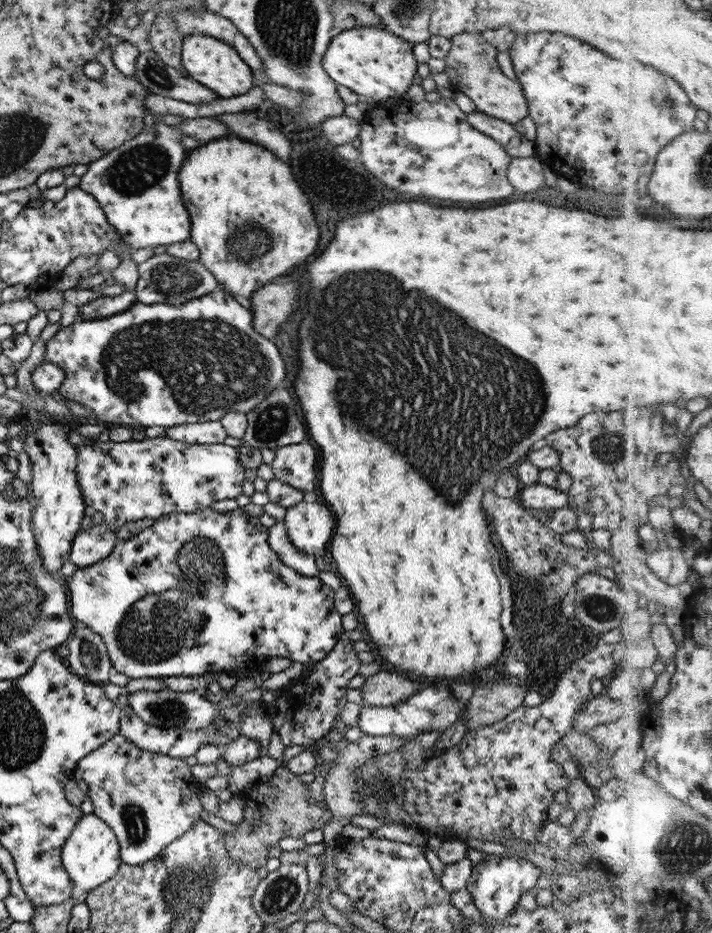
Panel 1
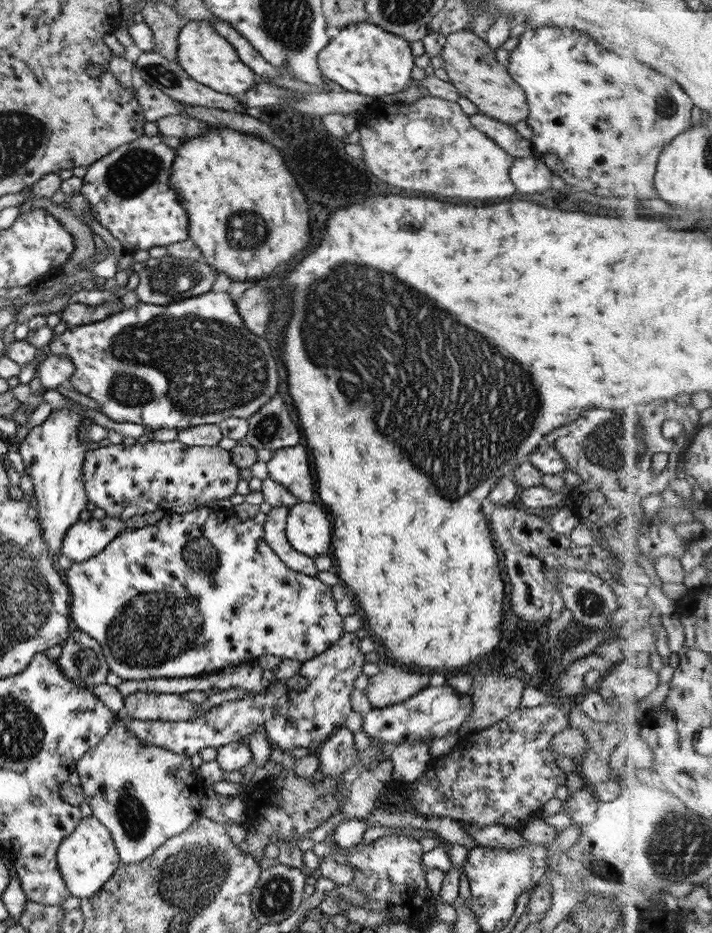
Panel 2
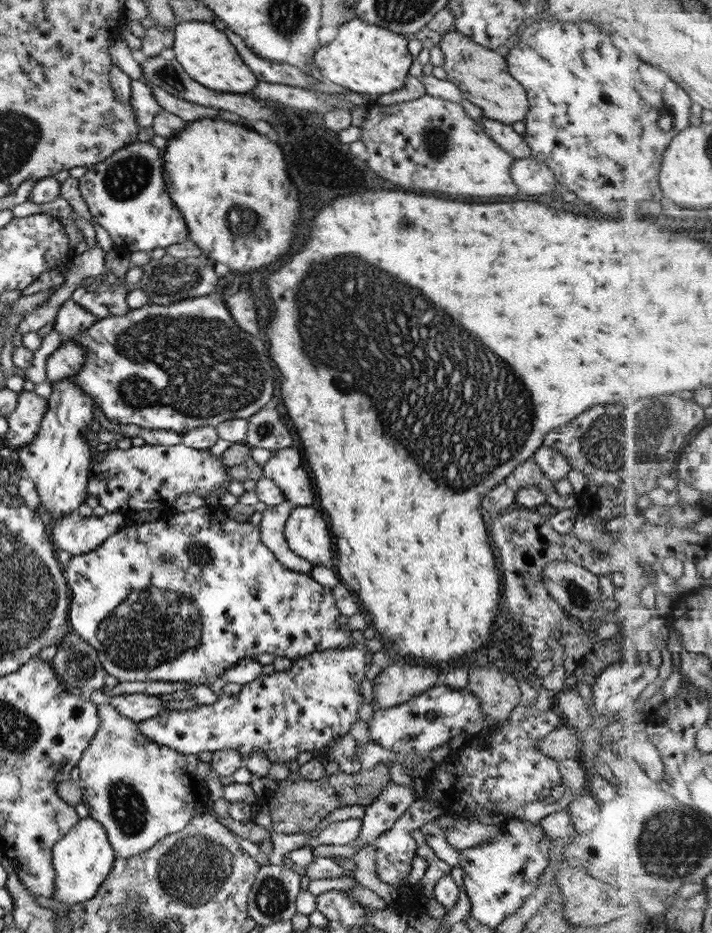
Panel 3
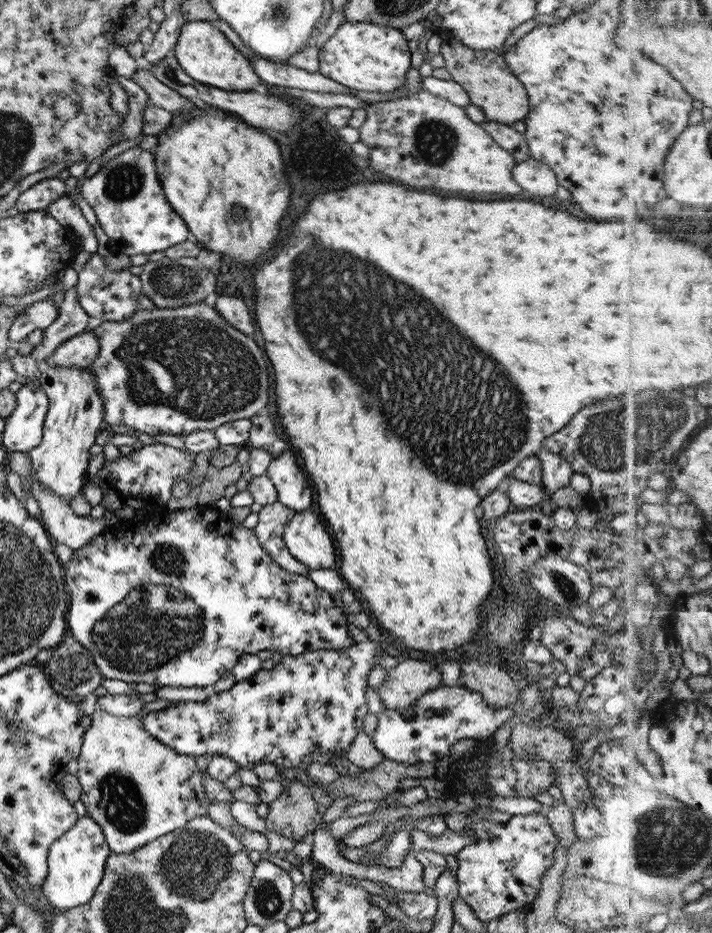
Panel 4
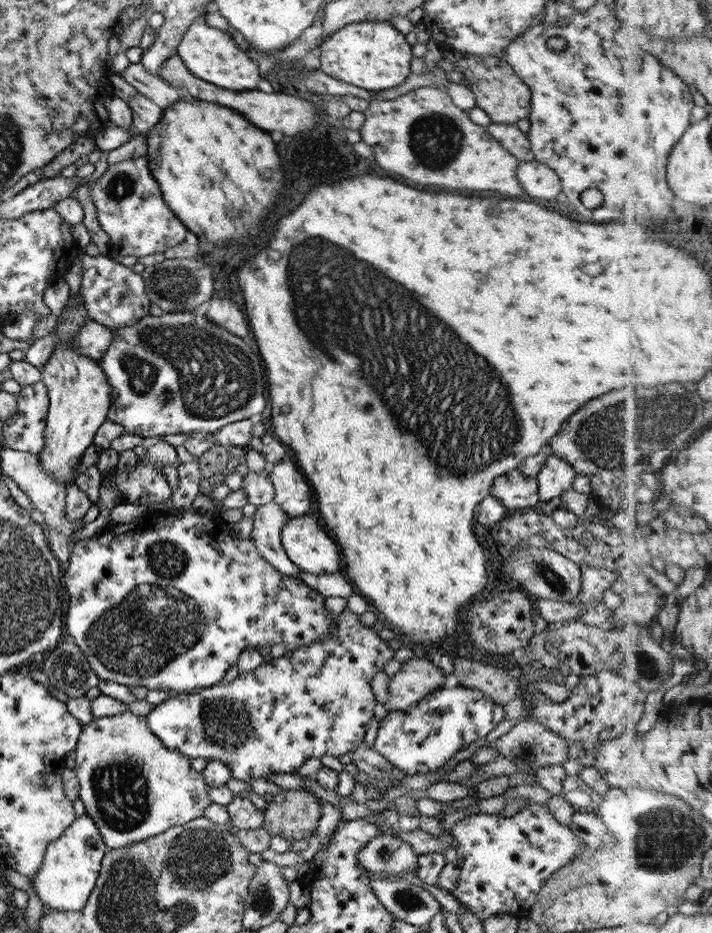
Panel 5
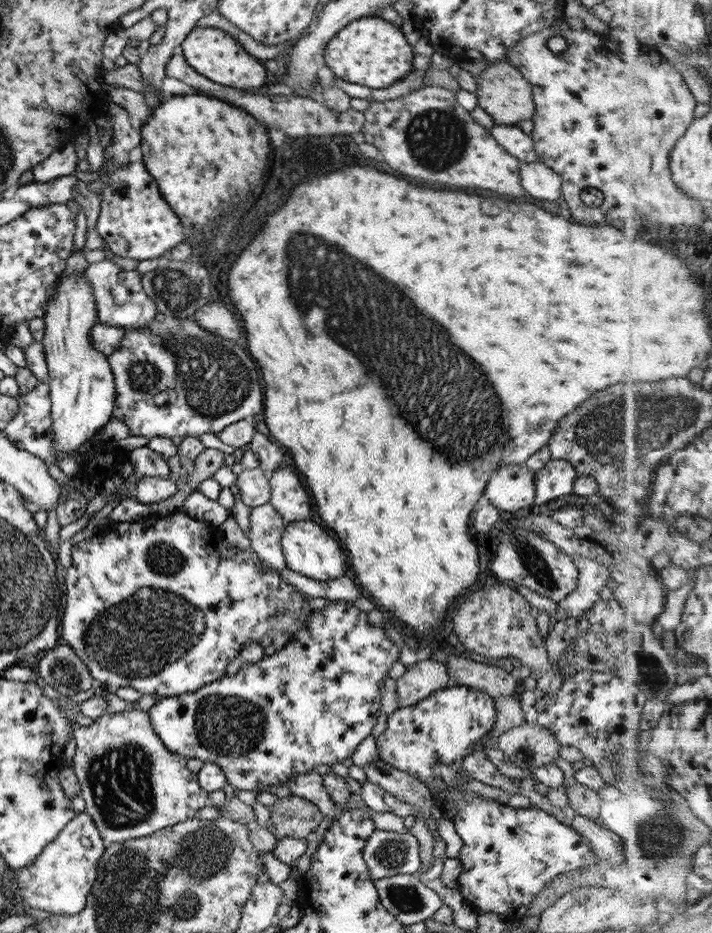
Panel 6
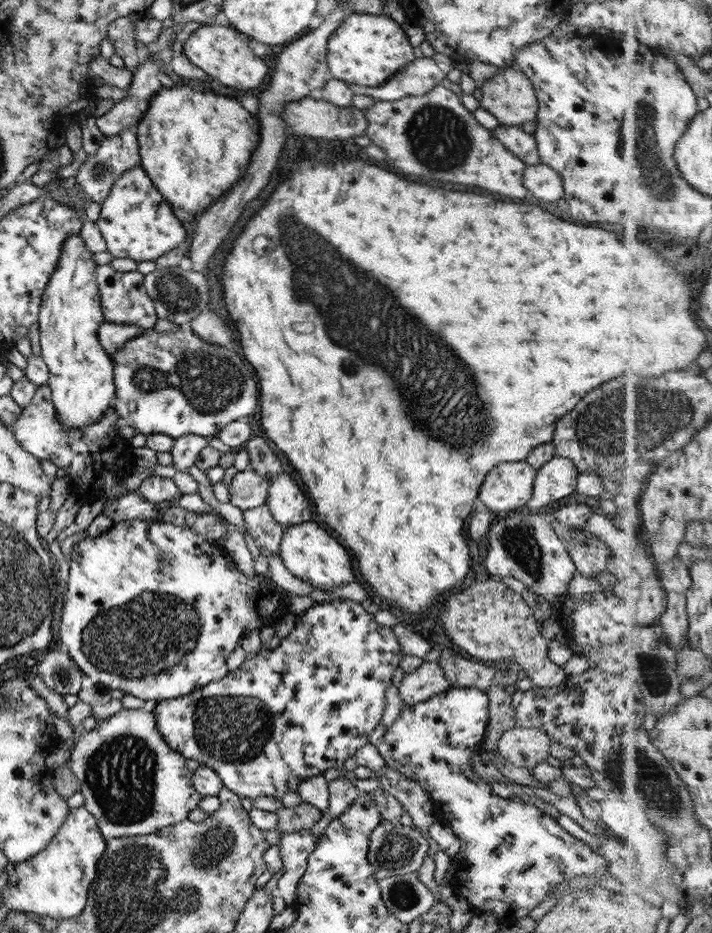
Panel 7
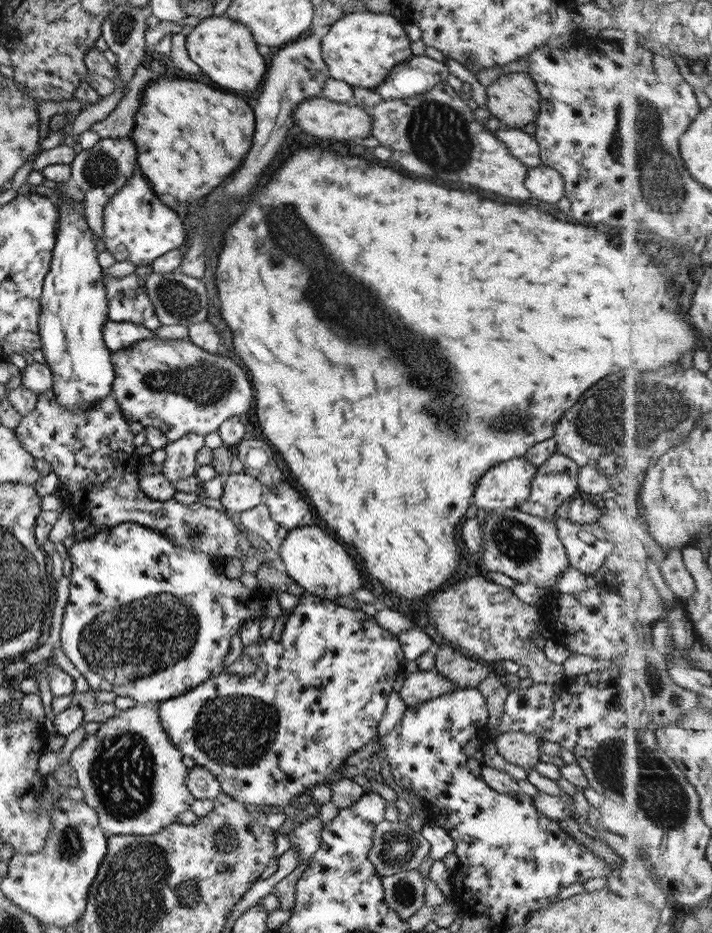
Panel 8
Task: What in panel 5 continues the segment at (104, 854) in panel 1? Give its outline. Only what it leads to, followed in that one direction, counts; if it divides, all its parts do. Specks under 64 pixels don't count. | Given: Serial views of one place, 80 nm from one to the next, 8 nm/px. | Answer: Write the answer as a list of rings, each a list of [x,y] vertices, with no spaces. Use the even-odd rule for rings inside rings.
[[[85,814],[75,820],[46,847],[40,867],[31,879],[31,886],[41,904],[54,911],[77,911],[87,902],[107,848],[93,821]]]

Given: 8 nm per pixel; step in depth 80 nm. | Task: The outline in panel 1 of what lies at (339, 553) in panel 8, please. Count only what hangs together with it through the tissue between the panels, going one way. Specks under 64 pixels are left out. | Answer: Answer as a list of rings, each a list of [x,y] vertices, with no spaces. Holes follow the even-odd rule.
[[[310,497],[285,508],[282,524],[293,547],[318,556],[327,552],[335,520],[327,507]]]

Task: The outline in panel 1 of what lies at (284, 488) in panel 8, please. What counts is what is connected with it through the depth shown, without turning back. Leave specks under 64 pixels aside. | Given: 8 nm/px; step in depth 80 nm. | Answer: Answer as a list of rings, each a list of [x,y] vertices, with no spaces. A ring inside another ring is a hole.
[[[311,442],[287,444],[274,450],[270,463],[273,479],[305,492],[311,497],[317,476],[318,454]]]

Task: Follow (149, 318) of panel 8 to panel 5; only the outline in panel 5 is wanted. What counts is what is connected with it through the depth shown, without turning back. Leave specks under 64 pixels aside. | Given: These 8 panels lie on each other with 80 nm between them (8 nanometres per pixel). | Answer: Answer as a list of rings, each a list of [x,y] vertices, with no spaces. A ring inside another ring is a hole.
[[[82,254],[81,283],[79,292],[84,300],[84,309],[88,319],[110,329],[133,325],[144,316],[149,315],[150,300],[144,291],[140,273],[113,261],[104,255],[95,257]]]

